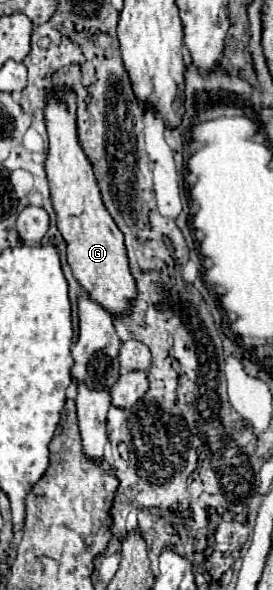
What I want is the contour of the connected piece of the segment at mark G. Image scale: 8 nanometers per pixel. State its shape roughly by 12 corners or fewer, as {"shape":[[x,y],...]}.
{"shape":[[45,89],[45,169],[75,279],[117,315],[123,233],[79,141],[75,91]]}

